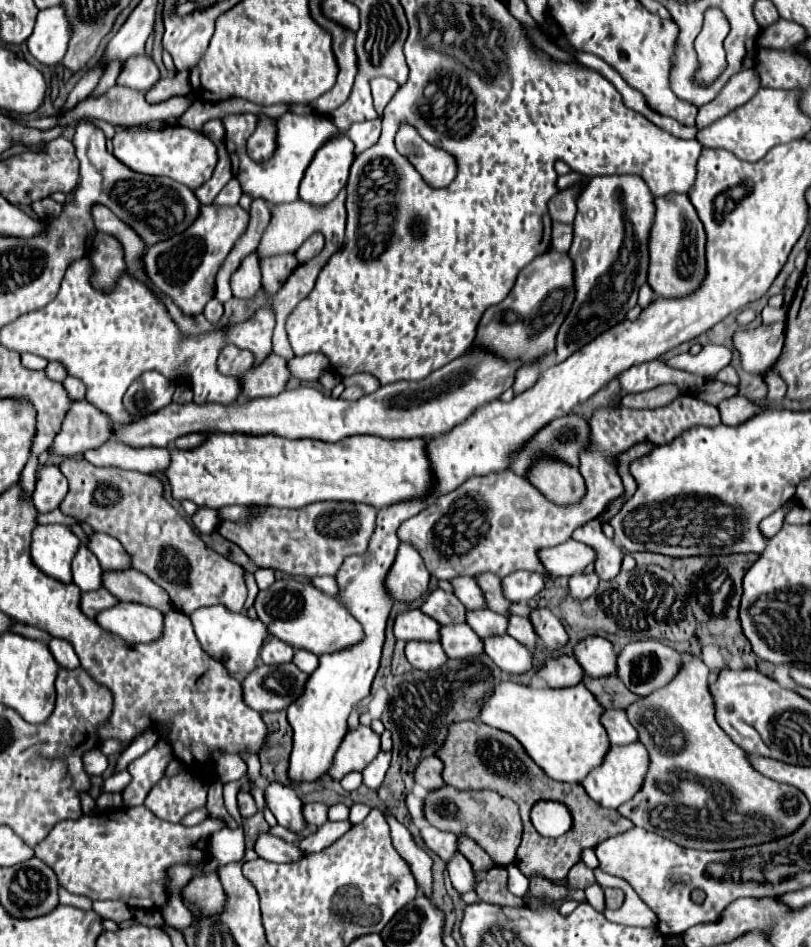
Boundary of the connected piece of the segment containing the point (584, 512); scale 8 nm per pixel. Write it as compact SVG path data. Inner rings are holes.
M691 393L679 395L665 407L657 409L625 409L601 407L589 417L591 441L579 455L579 473L585 479L587 495L581 503L561 507L545 499L527 477L513 475L513 471L497 471L483 477L471 477L455 491L439 497L419 515L407 519L399 527L399 539L417 547L425 559L427 571L437 579L453 579L457 575L479 575L483 571L505 577L513 571L527 569L545 573L537 551L565 543L577 527L597 519L609 503L625 493L623 481L617 473L615 457L637 443L667 445L671 439L691 429L697 423L715 427L721 423L715 405L697 399ZM469 497L477 503L477 511L469 517Z

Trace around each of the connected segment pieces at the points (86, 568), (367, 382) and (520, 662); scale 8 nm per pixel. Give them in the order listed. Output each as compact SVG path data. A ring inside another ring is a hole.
M81 545L77 555L73 557L71 573L73 573L73 583L77 583L77 587L81 591L95 591L95 589L101 587L101 573L103 573L103 569L97 563L95 555L91 555L87 551L85 545Z
M353 375L353 377L343 379L343 385L353 385L353 383L361 385L361 387L365 389L365 393L373 393L373 391L377 391L377 389L379 389L377 379L373 379L371 375Z
M497 635L483 639L483 651L507 673L525 673L533 669L531 653L511 635Z

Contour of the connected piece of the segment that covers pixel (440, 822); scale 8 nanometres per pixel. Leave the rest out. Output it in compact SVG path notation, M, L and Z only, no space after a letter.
M439 787L429 791L429 795L423 801L423 813L429 825L441 829L441 831L451 831L455 835L463 833L471 837L491 859L495 865L507 867L515 859L515 851L521 841L521 817L517 803L511 799L483 789L483 791L457 791L455 787Z

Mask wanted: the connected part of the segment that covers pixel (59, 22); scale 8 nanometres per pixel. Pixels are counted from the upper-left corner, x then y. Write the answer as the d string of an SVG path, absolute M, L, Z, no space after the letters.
M55 5L51 9L43 9L39 11L35 29L27 39L27 51L41 65L55 67L67 51L69 35L71 25L65 17L63 7Z

